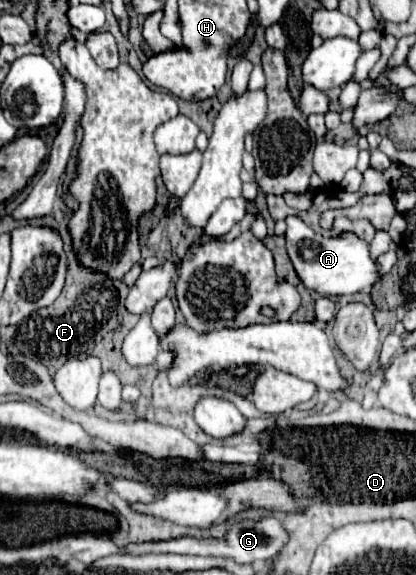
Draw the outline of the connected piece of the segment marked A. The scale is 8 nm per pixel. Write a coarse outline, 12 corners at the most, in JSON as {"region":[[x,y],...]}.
{"region":[[287,217],[287,253],[319,295],[369,291],[381,269],[351,231]]}

